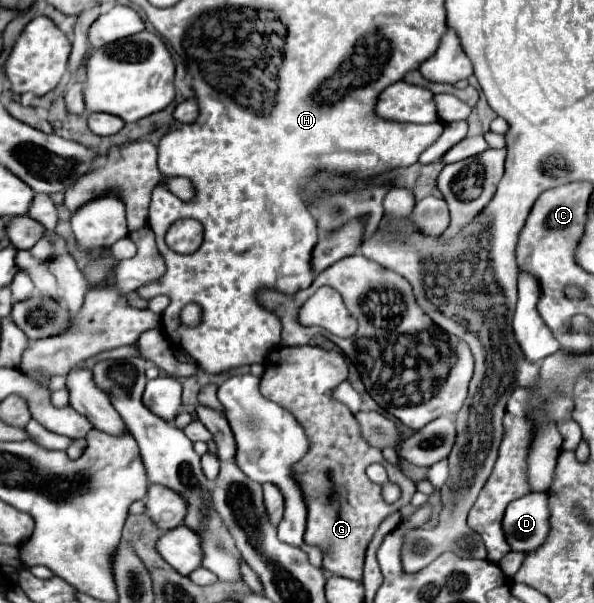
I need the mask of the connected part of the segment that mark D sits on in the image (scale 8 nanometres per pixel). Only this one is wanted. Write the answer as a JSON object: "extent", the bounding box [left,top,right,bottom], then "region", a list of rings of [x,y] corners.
{"extent":[504,493,550,551],"region":[[[530,493],[512,501],[504,515],[504,533],[512,551],[534,551],[550,533],[550,507],[546,493]]]}

